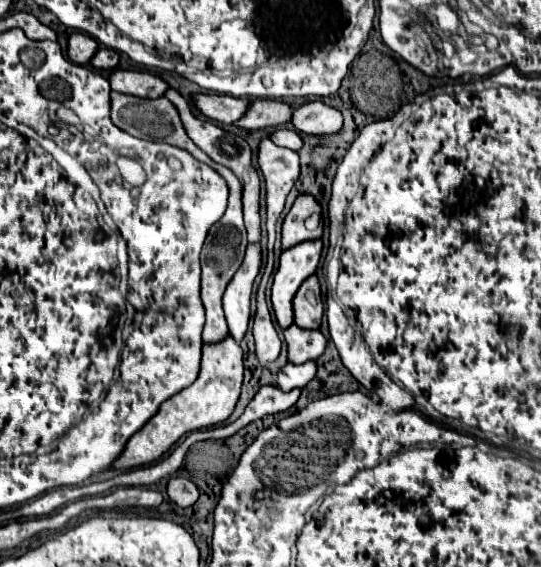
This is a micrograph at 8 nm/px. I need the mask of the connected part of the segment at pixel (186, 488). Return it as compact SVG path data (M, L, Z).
M171 477L167 483L167 495L179 507L191 507L199 499L199 489L185 477Z

